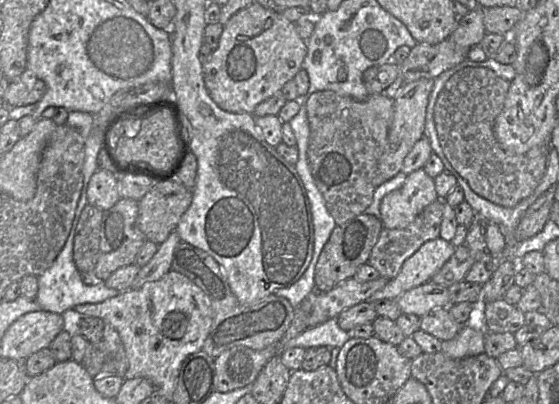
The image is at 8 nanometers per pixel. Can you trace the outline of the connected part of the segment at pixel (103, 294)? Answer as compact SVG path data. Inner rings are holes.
M69 233L63 248L52 265L37 277L38 292L35 299L42 310L64 314L68 310L74 310L76 305L83 303L98 303L117 296L120 293L119 290L107 287L104 282L95 286L90 286L82 281L80 272L73 259L73 241L74 238L70 238Z

